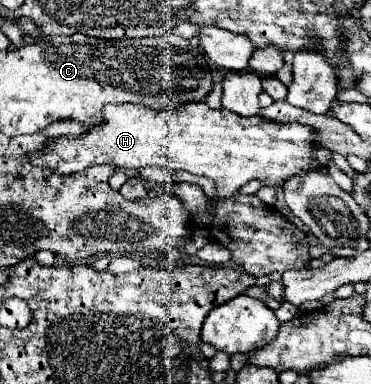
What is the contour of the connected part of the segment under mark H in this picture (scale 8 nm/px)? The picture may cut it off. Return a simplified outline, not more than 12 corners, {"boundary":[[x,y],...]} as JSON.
{"boundary":[[188,102],[104,108],[28,162],[186,170],[216,198],[320,168],[312,130]]}

